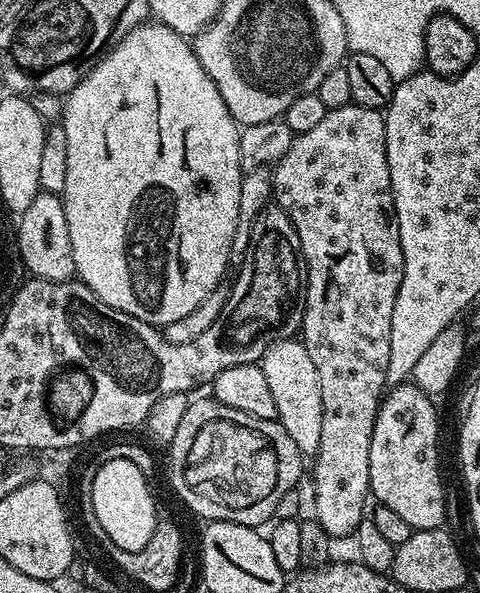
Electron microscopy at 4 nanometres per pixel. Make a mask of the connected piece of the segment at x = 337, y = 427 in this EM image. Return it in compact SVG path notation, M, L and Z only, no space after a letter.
M349 104L342 108L334 108L329 110L326 116L322 116L322 121L316 125L315 128L310 128L310 132L302 132L293 137L289 150L284 156L275 163L274 169L271 171L272 180L272 198L275 205L282 208L282 212L286 212L286 216L290 220L290 224L294 224L294 228L298 232L298 240L300 241L300 250L304 253L304 268L306 271L306 285L304 288L304 324L302 327L302 341L306 352L310 352L310 360L314 360L314 368L318 368L318 384L322 384L322 440L318 440L318 452L314 456L313 464L310 466L310 474L312 470L312 482L316 485L316 514L314 514L315 521L322 524L322 528L327 532L329 539L336 540L336 538L344 538L355 535L356 529L360 523L365 521L366 507L370 502L370 491L368 485L370 484L370 440L372 439L372 429L376 423L376 413L380 410L382 395L386 390L386 364L390 364L390 316L394 316L394 300L398 296L398 288L402 284L402 276L404 275L404 261L402 260L402 244L398 236L398 228L396 227L396 209L392 203L392 189L390 188L390 168L386 164L386 128L384 127L384 116L381 111L371 110L365 106L358 106Z

